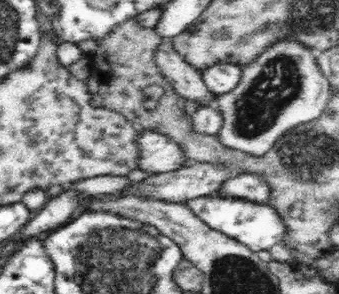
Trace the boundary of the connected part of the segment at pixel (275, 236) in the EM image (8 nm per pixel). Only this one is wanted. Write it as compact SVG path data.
M211 195L197 196L195 199L186 200L185 204L211 229L243 243L254 252L267 251L277 243L283 244L288 235L288 227L284 218L269 203L257 203L254 200L240 197Z

